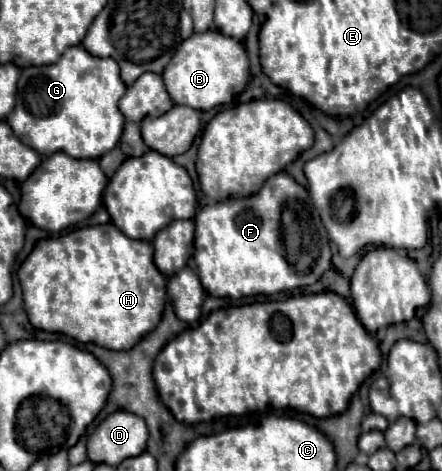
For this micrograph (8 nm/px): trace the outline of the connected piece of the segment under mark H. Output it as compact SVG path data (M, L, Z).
M112 223L80 227L60 237L36 241L18 269L18 279L28 319L36 329L64 333L76 341L92 341L106 349L132 349L158 325L164 309L166 277L154 267L154 247L148 241L134 241L122 235Z

